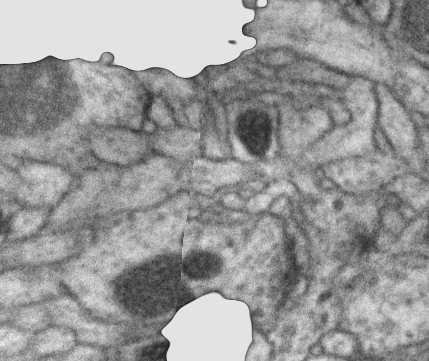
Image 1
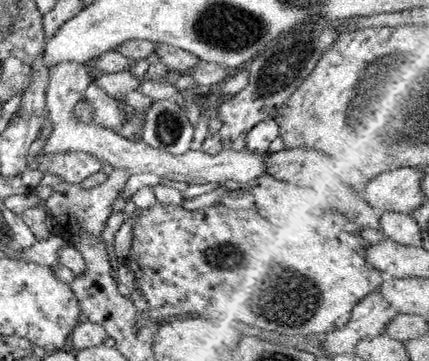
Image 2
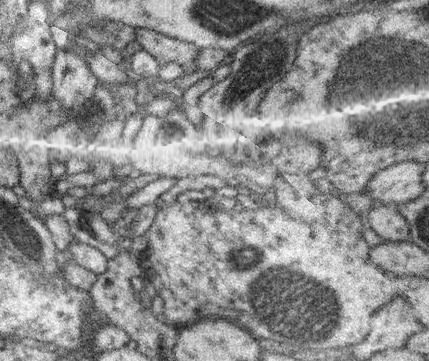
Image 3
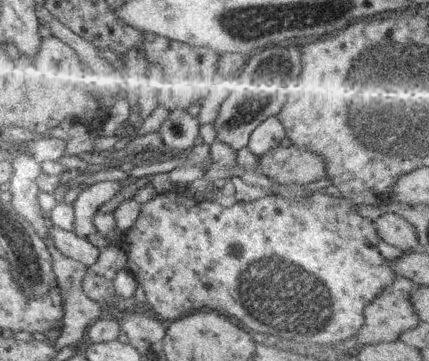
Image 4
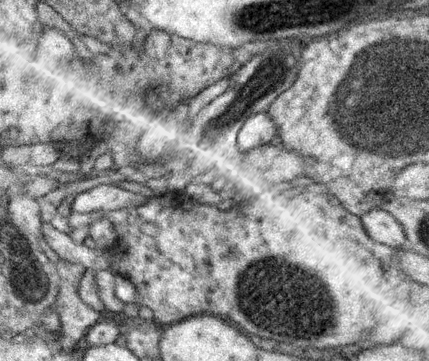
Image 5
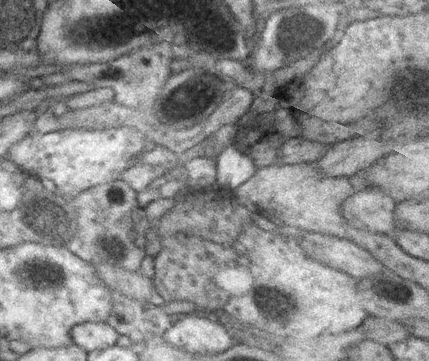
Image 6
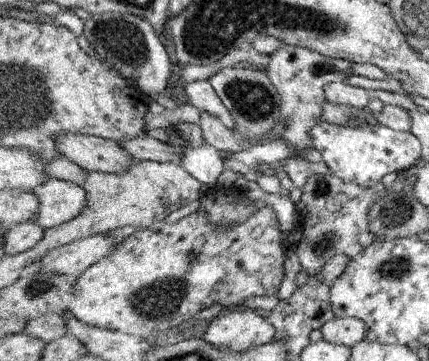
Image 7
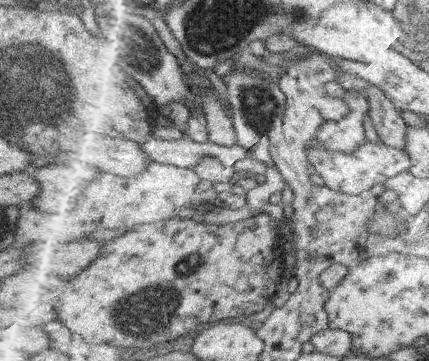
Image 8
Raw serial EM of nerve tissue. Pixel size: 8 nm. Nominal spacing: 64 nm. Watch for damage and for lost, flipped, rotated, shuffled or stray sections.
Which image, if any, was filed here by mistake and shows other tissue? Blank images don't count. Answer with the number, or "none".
none

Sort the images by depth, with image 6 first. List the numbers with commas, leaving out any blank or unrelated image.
6, 7, 8, 1, 2, 3, 4, 5

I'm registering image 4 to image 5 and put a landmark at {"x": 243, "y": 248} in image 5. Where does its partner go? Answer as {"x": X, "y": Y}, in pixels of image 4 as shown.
{"x": 246, "y": 245}

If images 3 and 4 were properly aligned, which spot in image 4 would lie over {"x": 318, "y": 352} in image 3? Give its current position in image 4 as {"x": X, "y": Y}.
{"x": 307, "y": 345}

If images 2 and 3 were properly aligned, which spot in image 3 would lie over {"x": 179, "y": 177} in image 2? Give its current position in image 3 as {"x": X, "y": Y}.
{"x": 201, "y": 179}

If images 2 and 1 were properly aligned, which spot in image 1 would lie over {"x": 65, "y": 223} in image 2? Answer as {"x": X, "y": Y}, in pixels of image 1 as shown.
{"x": 359, "y": 231}

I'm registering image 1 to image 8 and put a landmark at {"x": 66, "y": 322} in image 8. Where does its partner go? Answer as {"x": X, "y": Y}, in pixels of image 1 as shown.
{"x": 75, "y": 297}

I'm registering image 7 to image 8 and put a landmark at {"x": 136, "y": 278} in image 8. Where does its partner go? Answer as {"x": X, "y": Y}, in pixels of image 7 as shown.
{"x": 145, "y": 266}

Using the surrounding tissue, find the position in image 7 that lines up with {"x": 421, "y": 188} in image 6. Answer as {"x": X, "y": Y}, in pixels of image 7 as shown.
{"x": 16, "y": 183}

